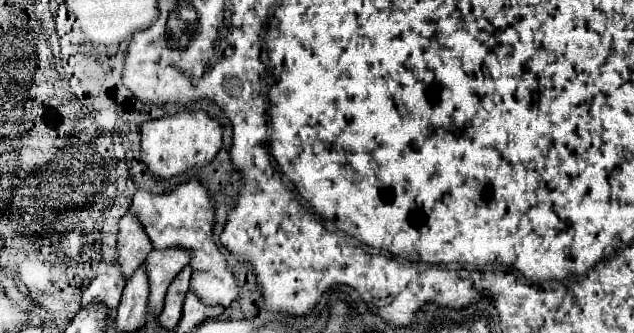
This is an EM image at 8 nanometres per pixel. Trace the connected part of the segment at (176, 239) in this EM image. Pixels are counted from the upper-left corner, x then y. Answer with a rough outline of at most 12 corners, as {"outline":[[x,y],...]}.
{"outline":[[197,177],[133,207],[155,249],[193,251],[191,291],[229,307],[239,281],[213,239],[215,201]]}

